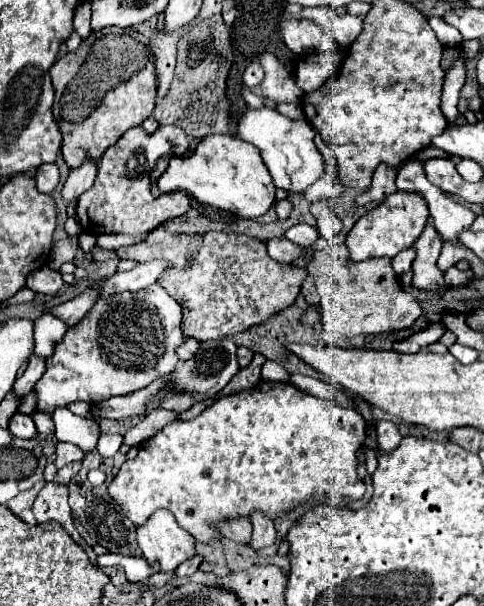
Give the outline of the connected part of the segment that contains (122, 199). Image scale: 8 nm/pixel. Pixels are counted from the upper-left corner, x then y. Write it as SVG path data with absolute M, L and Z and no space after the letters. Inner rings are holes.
M141 125L131 127L123 139L119 139L119 143L103 153L93 187L85 191L77 201L77 221L81 223L83 231L89 235L121 233L137 237L153 231L169 219L185 215L189 209L189 197L185 193L163 193L153 197L149 173L153 171L159 157L185 155L187 149L189 139L175 125L161 125L151 135L147 135Z

